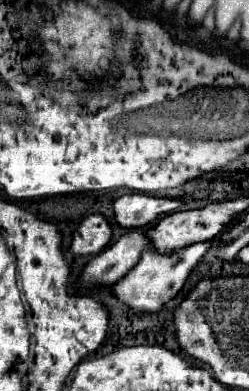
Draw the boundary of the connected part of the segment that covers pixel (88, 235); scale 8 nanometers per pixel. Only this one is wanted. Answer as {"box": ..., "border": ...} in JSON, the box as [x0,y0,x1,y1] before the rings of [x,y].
{"box":[70,214,112,256],"border":[[[92,214],[74,232],[70,250],[82,256],[100,254],[112,240],[112,226],[104,214]]]}

